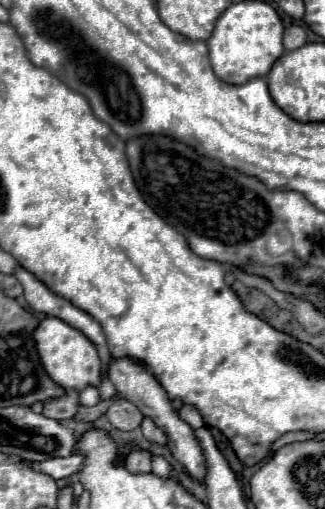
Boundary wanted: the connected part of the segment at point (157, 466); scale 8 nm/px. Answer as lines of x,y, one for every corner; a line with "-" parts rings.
154,457
154,461
152,461
152,471
154,471
158,477
172,477
172,467
170,467
170,463
168,463
164,457

